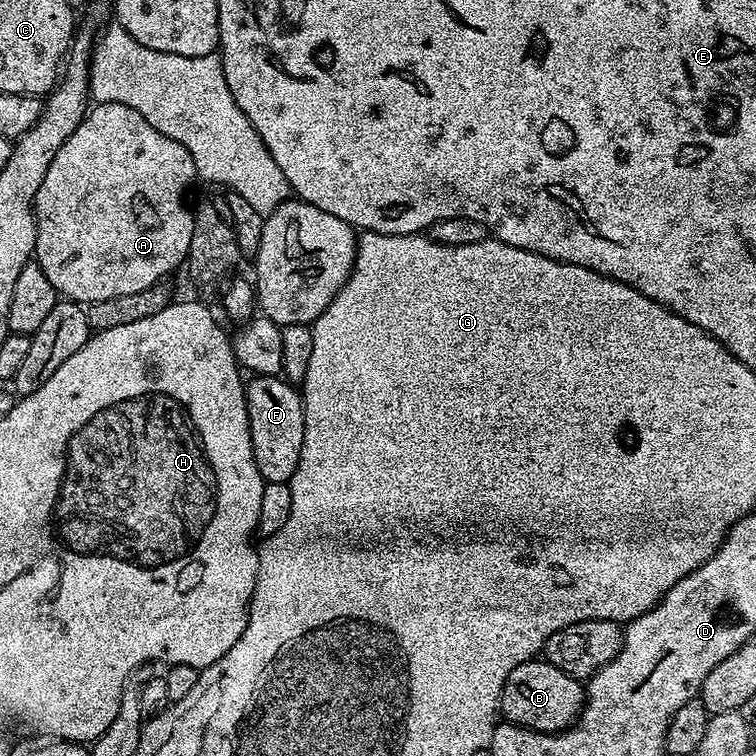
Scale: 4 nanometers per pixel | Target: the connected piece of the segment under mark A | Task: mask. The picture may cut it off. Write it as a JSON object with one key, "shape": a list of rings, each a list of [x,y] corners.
{"shape":[[[109,102],[109,104],[93,103],[88,109],[88,113],[82,118],[82,122],[62,142],[62,150],[54,154],[54,162],[50,162],[50,170],[46,170],[46,178],[42,178],[42,186],[38,186],[36,195],[36,207],[34,215],[36,217],[36,250],[34,253],[34,262],[46,274],[50,286],[61,297],[79,302],[87,306],[94,302],[102,302],[102,298],[118,298],[118,294],[138,294],[150,286],[161,283],[165,279],[167,272],[172,272],[176,267],[183,265],[188,259],[190,250],[190,238],[194,234],[194,222],[192,221],[194,212],[191,207],[184,205],[184,195],[188,192],[192,180],[197,179],[194,158],[190,158],[190,150],[182,146],[174,138],[166,138],[138,110],[130,110],[130,106],[122,106],[118,102]]]}

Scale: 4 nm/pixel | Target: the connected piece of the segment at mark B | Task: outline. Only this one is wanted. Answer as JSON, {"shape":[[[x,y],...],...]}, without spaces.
{"shape":[[[543,658],[528,660],[514,666],[502,686],[499,715],[507,723],[535,732],[561,732],[571,727],[579,717],[586,702],[586,688],[569,672],[558,670],[558,666]]]}

